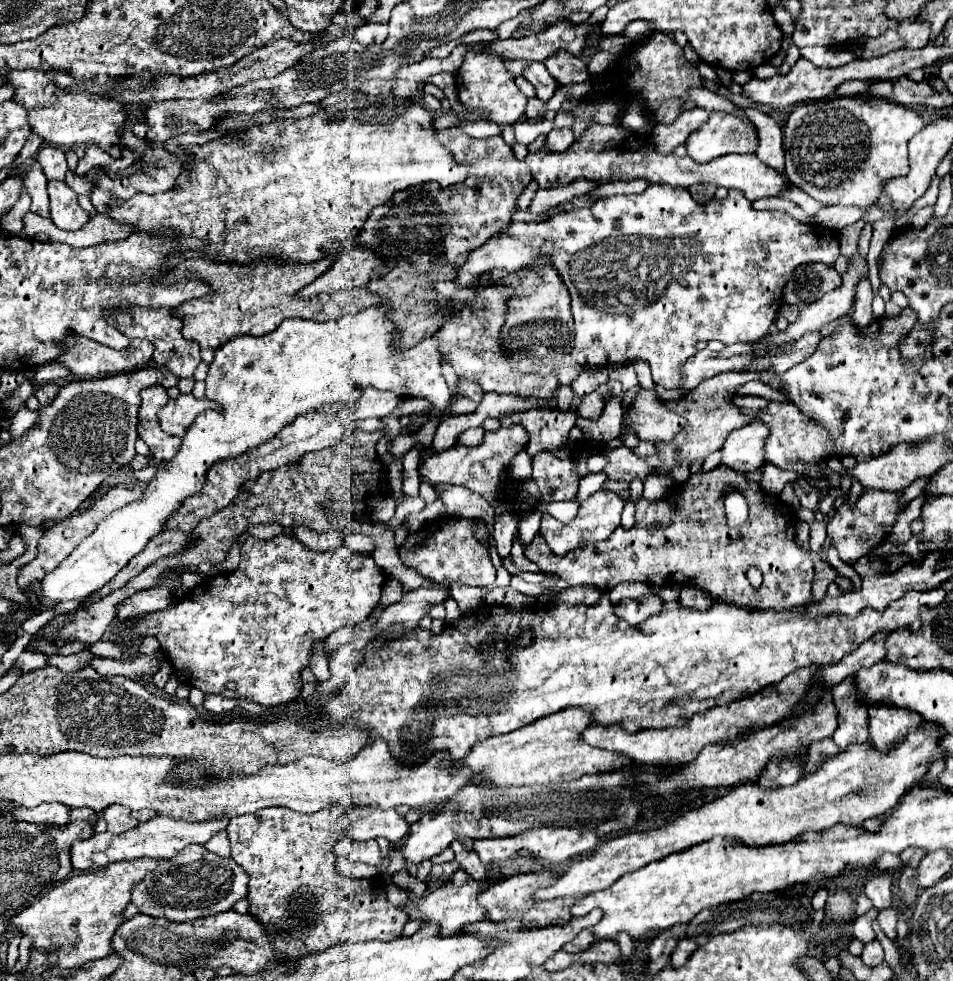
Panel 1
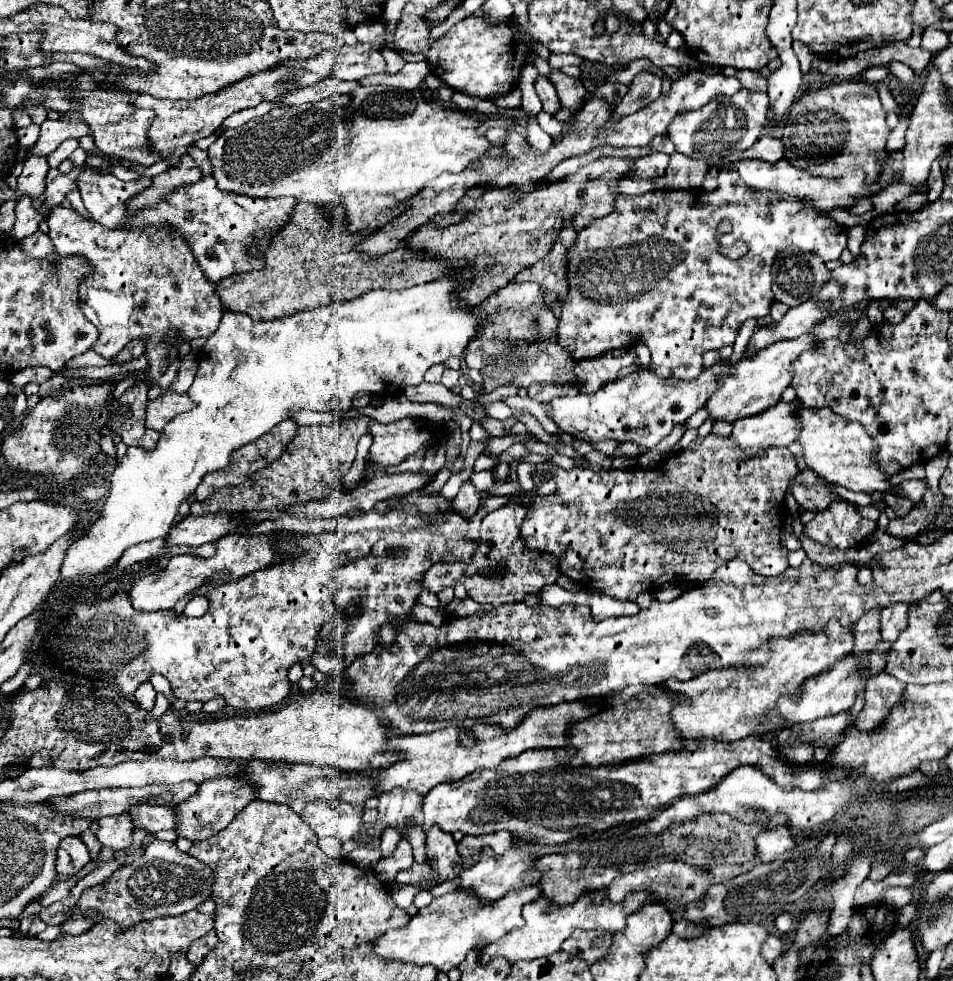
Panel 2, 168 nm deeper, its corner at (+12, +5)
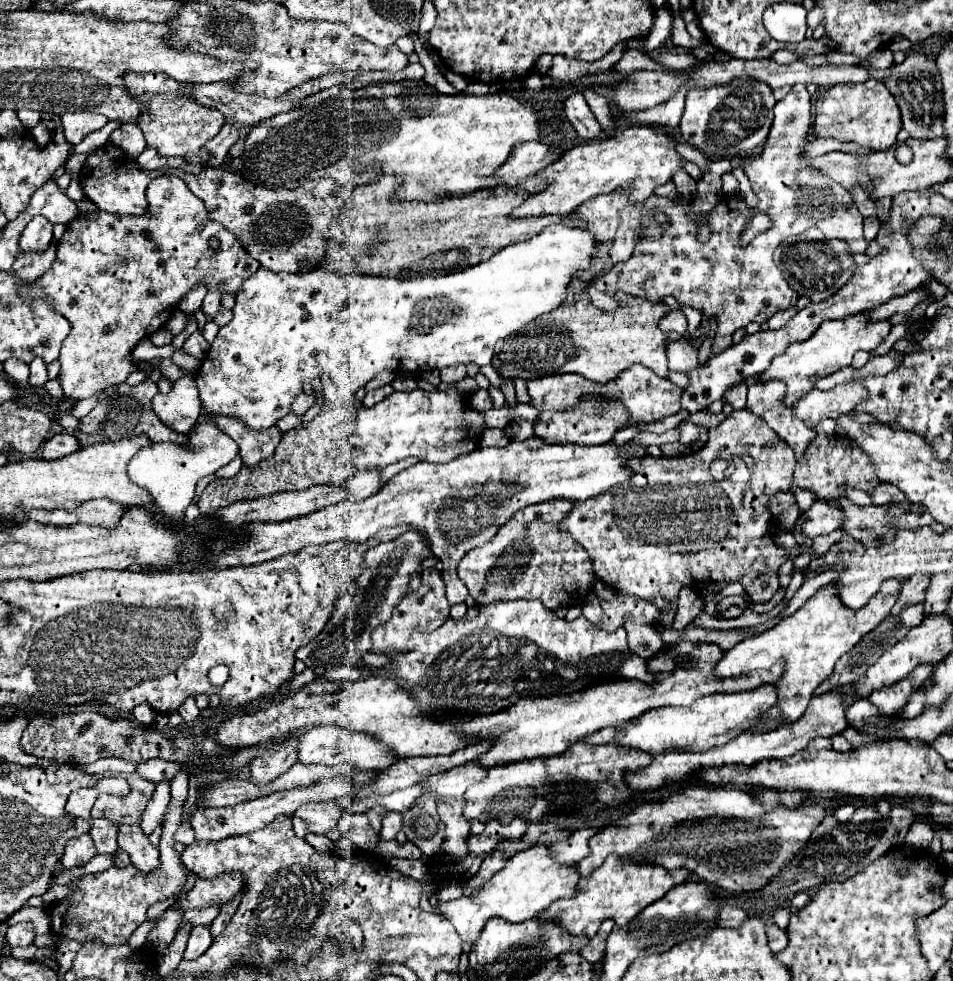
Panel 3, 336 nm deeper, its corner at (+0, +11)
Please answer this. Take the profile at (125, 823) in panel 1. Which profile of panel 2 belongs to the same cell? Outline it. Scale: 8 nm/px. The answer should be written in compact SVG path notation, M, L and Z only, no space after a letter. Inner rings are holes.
M112 815L98 819L98 831L96 837L102 843L102 847L108 847L112 851L122 851L132 845L132 821L128 815Z

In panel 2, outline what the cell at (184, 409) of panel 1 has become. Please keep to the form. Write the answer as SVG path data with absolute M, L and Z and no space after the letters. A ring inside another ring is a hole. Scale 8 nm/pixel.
M164 391L154 401L148 401L146 407L146 427L154 431L162 431L166 423L170 423L176 415L194 409L192 399L186 393Z

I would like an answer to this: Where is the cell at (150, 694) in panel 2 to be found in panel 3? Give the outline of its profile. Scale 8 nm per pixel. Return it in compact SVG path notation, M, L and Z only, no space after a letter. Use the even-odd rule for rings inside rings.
M140 703L132 713L134 713L134 719L136 719L138 723L142 723L142 725L154 723L154 717L156 717L156 711L152 709L150 703Z

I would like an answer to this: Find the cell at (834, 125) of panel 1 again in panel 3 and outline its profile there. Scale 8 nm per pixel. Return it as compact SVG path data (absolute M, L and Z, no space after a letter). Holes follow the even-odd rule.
M868 79L864 83L842 83L826 89L816 101L814 135L834 137L838 141L854 141L872 151L884 151L896 143L896 135L902 129L900 109L882 81Z

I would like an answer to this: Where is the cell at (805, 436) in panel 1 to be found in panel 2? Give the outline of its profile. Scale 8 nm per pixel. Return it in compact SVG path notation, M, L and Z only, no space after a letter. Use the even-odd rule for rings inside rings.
M808 407L802 409L800 419L802 419L802 433L798 441L804 447L808 469L824 477L826 481L842 485L852 491L864 491L864 493L894 491L894 487L890 485L890 475L880 467L880 463L876 463L876 459L872 459L876 443L868 439L868 433L860 423L848 423L844 417L828 409L808 409Z

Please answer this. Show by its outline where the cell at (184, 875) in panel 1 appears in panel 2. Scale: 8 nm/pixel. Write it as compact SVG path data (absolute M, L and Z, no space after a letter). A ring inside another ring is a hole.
M152 839L138 861L120 867L104 883L86 889L80 895L76 907L82 915L94 911L102 919L118 923L120 929L128 929L140 921L156 919L162 915L182 915L196 909L210 897L212 883L212 871L204 867L204 863L178 851L174 843Z

